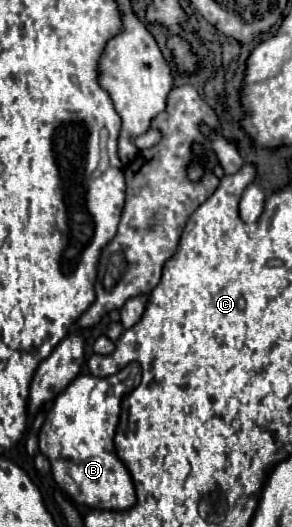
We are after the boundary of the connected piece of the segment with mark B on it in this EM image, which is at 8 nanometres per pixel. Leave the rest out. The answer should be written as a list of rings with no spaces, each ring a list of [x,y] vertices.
[[[130,362],[124,370],[98,378],[82,374],[56,398],[40,430],[40,452],[50,460],[56,484],[76,502],[100,510],[128,510],[136,502],[126,466],[116,456],[114,436],[120,422],[122,400],[140,384],[140,364]]]

